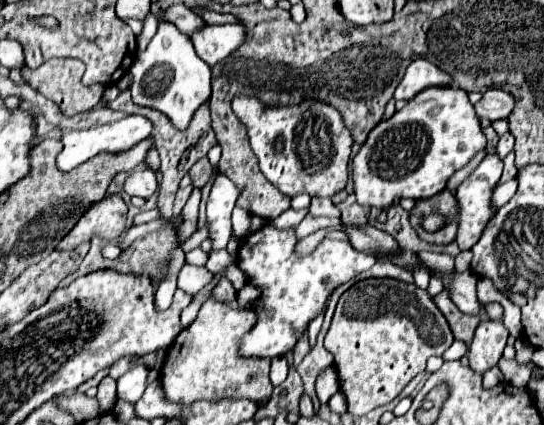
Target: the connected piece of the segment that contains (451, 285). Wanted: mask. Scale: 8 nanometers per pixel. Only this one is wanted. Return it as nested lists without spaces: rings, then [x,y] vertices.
[[[429,269],[429,275],[431,277],[437,277],[443,281],[443,287],[449,291],[451,295],[451,301],[463,311],[463,313],[469,313],[469,315],[483,315],[484,307],[479,303],[477,299],[476,285],[478,278],[471,271],[463,271],[463,273],[457,273],[455,269],[445,273],[445,271],[439,271],[439,269]]]

